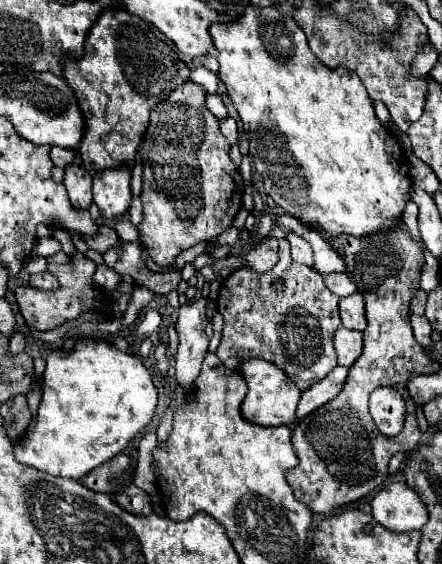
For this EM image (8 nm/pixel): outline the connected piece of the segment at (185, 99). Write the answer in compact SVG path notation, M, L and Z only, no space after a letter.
M185 82L151 112L151 124L139 154L143 162L143 222L141 242L159 266L175 264L175 258L199 244L215 240L231 224L241 208L243 180L229 158L231 144L219 130L217 118L205 106L205 90Z

